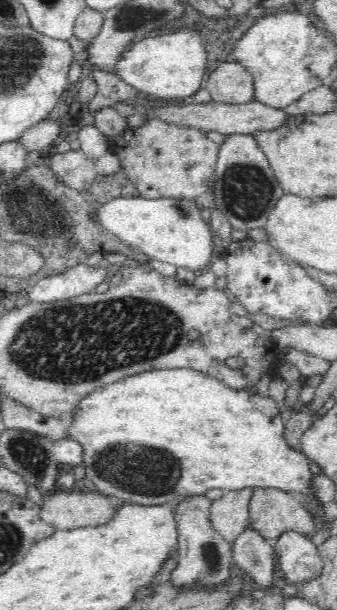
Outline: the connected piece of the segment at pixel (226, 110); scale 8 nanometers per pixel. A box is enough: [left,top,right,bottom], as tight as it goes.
[151,100,290,135]

